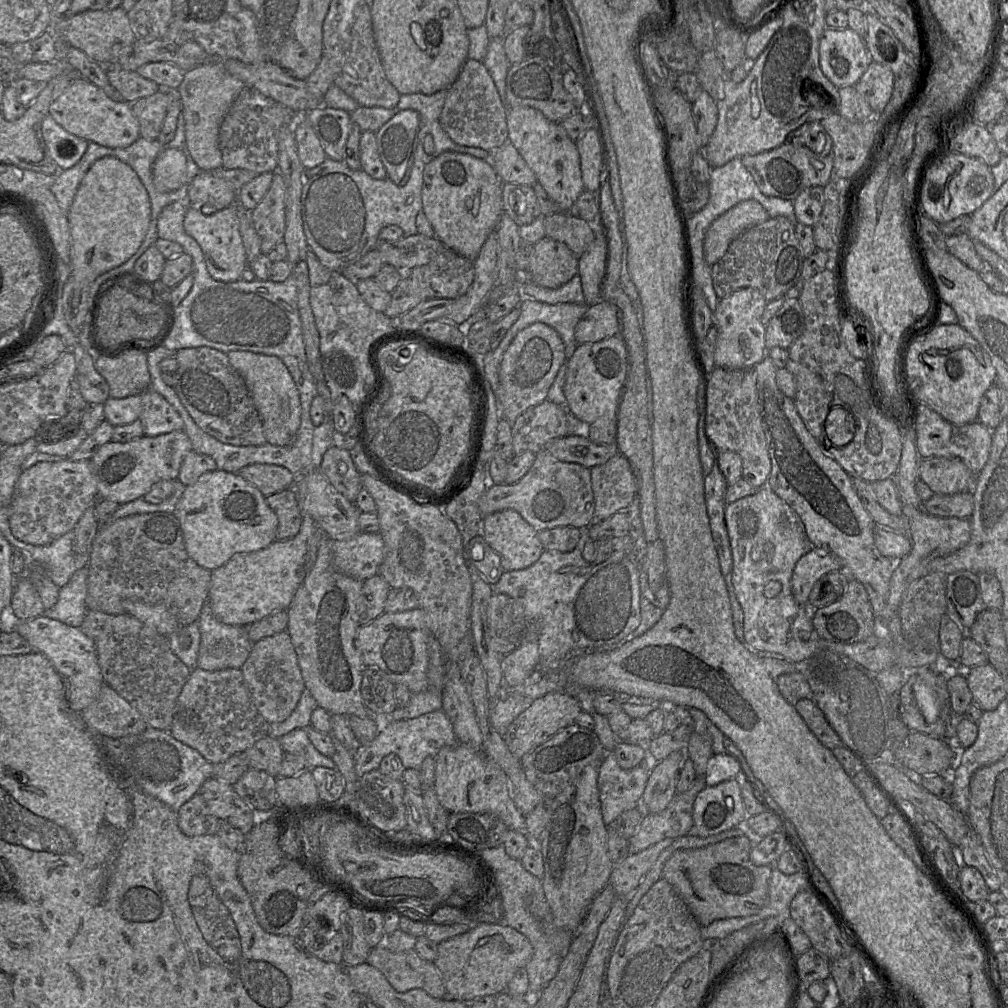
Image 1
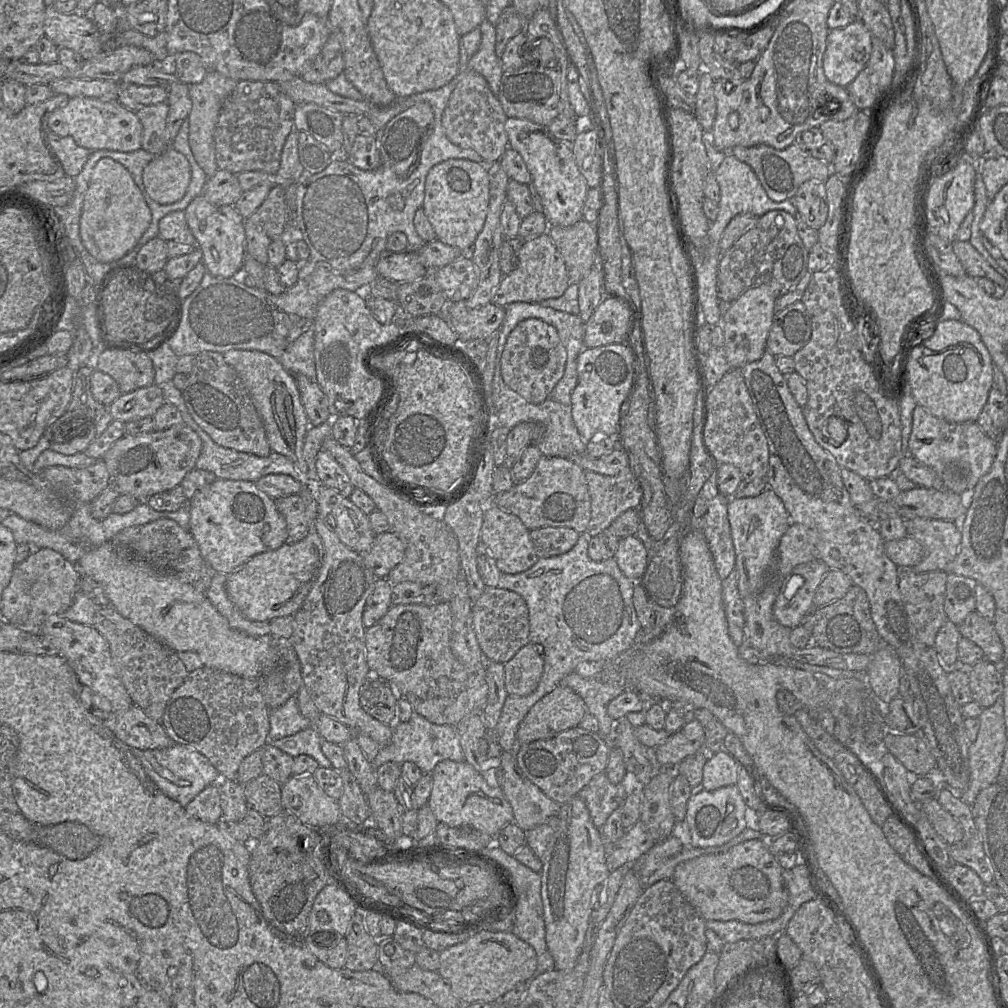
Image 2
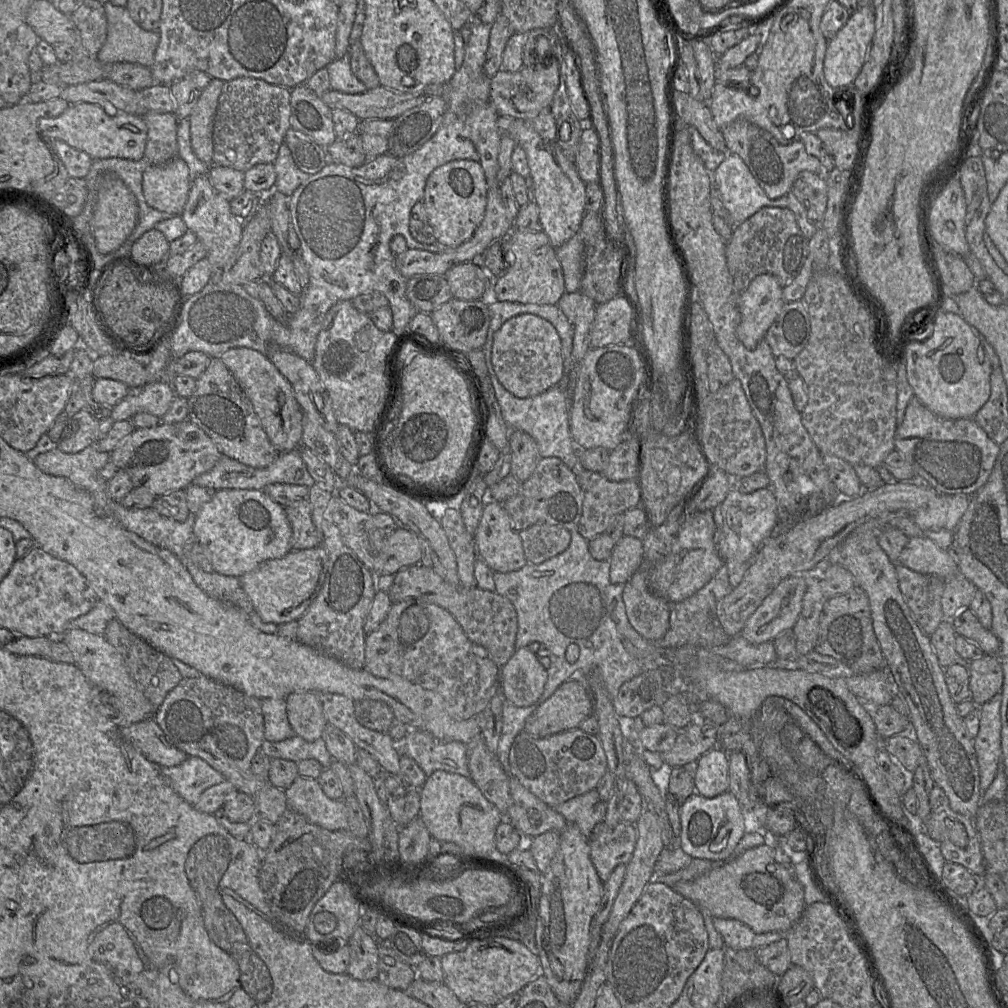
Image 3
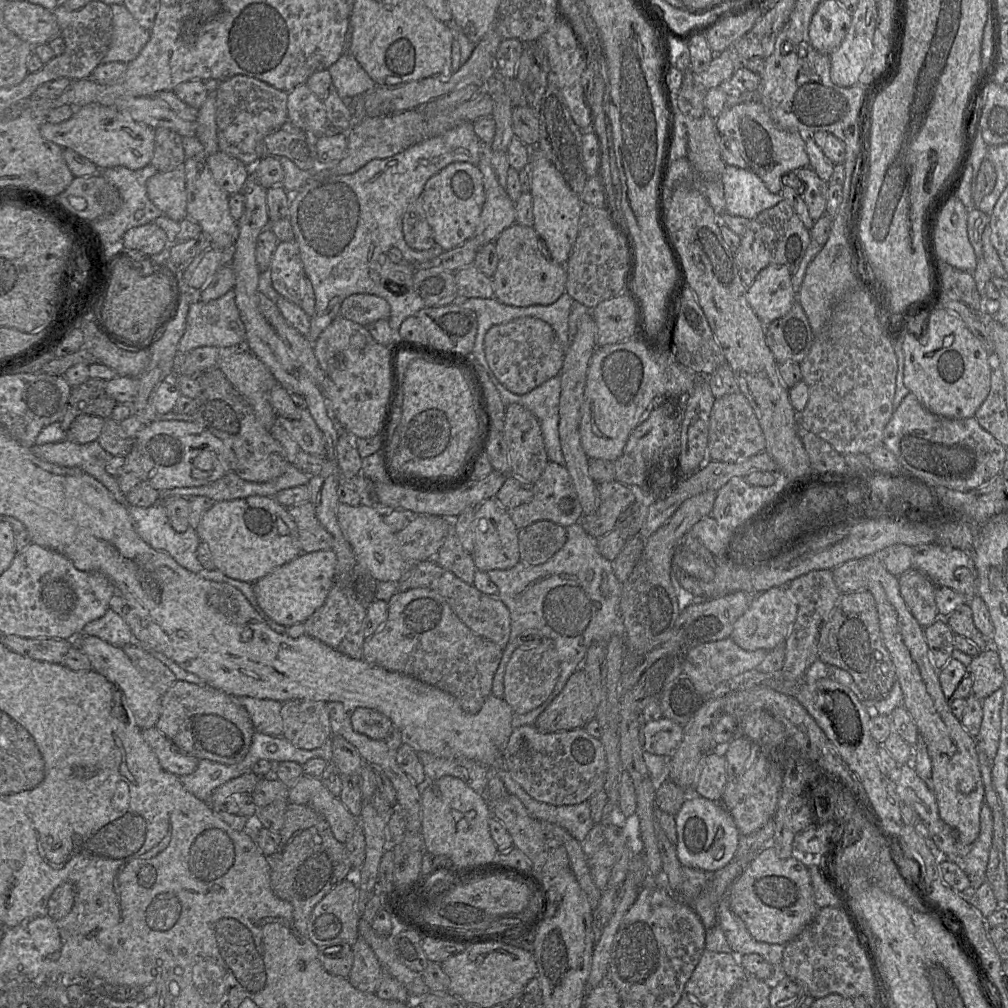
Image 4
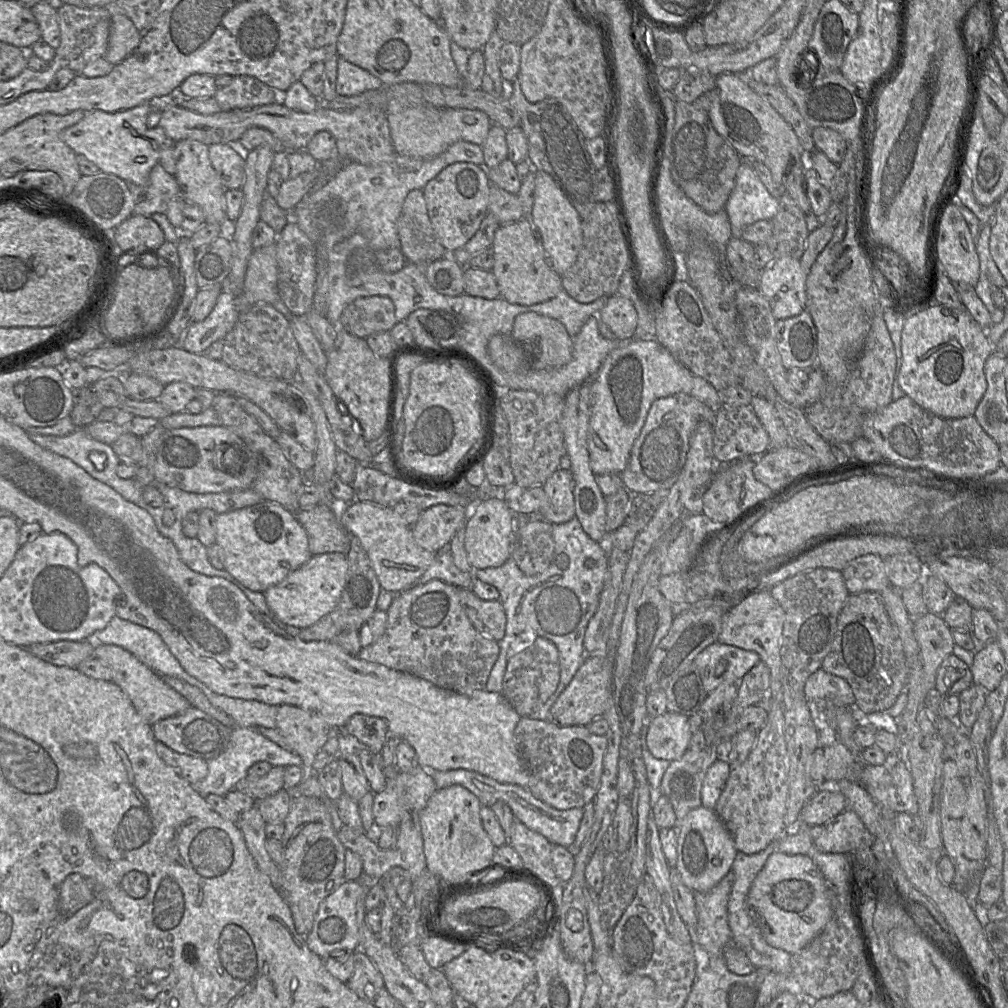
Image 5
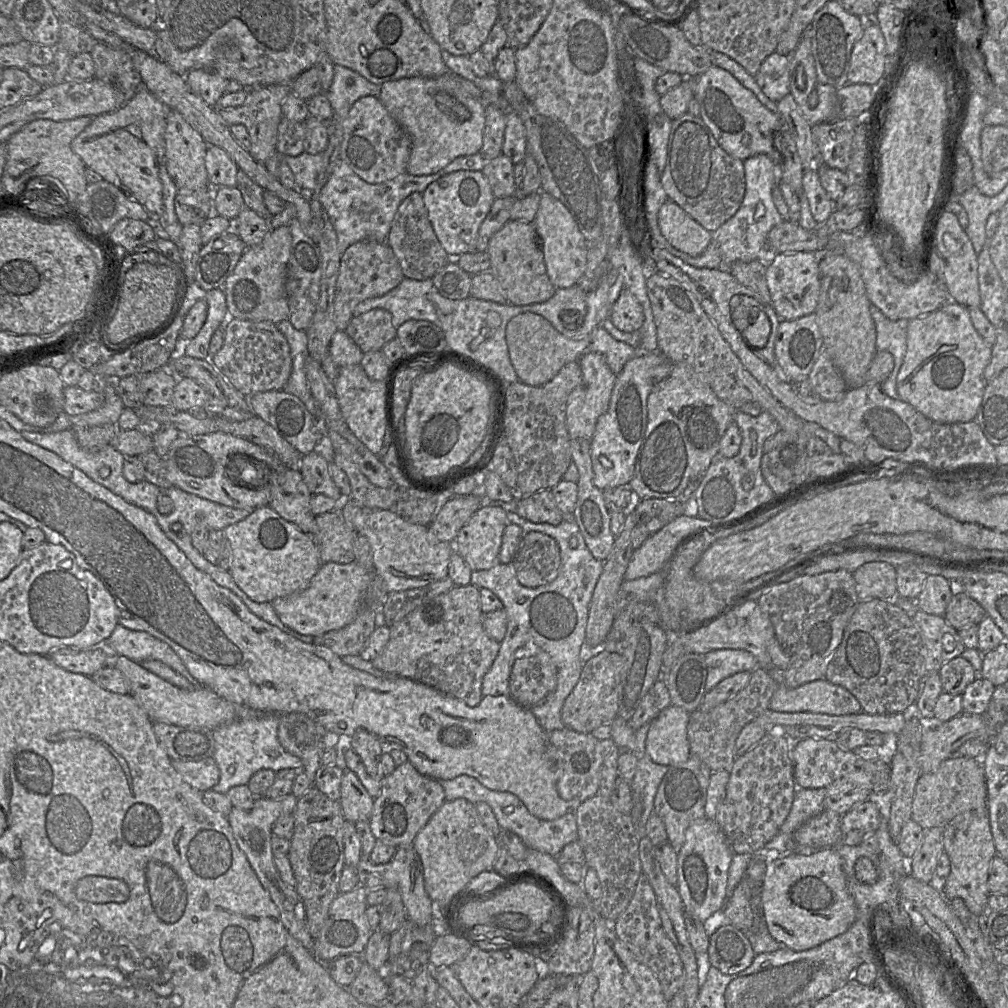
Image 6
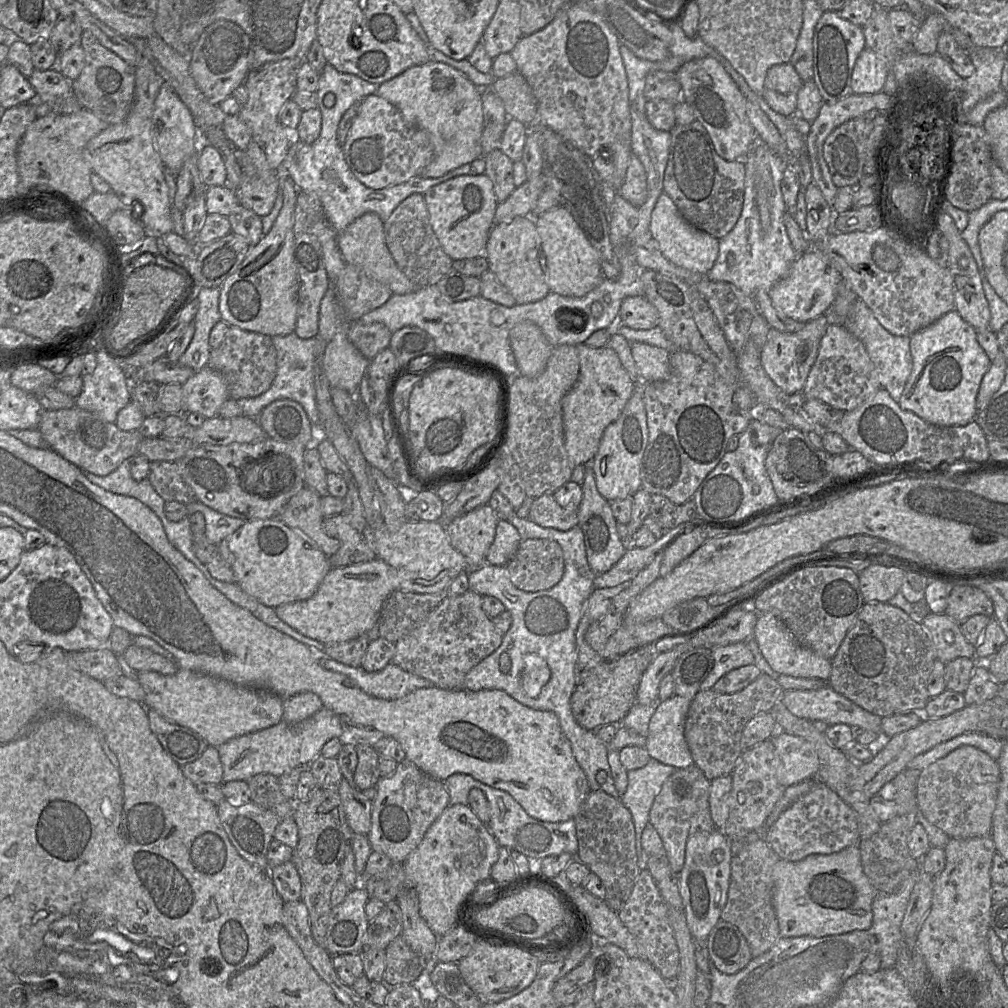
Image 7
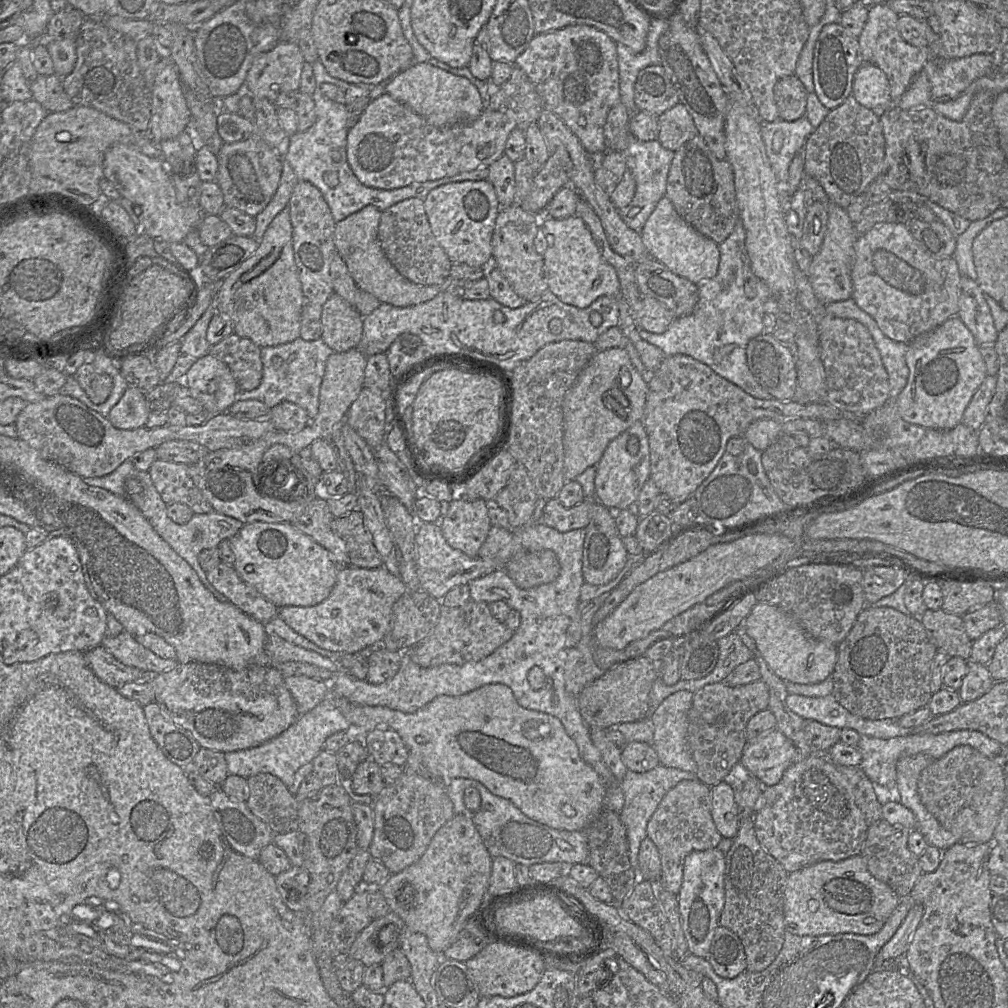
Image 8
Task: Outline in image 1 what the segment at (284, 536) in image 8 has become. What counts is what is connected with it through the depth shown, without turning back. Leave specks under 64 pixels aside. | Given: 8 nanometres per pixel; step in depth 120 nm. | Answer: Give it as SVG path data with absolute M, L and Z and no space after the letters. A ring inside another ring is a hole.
M219 469L204 473L195 483L185 487L173 514L180 522L188 555L199 566L210 571L225 564L236 553L258 551L276 540L276 513L268 505L261 491L237 473Z

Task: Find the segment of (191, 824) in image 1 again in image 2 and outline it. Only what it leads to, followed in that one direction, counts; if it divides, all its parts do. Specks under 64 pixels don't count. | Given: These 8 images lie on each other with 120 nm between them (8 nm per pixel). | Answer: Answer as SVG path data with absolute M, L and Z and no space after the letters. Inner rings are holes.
M217 784L204 788L185 807L188 815L202 822L217 824L222 817L220 791Z

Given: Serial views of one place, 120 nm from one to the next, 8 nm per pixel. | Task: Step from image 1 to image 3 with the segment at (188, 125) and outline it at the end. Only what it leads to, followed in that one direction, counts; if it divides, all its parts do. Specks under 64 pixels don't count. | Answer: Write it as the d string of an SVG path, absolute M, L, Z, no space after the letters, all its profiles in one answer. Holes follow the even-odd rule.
M213 78L201 91L189 116L190 141L195 155L209 167L213 164L214 120L224 81Z

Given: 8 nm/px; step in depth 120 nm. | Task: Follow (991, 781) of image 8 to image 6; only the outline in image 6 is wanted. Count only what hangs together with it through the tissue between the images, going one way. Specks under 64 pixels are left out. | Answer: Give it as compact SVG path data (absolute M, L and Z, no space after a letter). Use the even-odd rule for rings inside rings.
M949 758L932 773L921 774L912 802L911 819L923 829L944 828L957 815L987 807L987 787L982 761L975 758Z

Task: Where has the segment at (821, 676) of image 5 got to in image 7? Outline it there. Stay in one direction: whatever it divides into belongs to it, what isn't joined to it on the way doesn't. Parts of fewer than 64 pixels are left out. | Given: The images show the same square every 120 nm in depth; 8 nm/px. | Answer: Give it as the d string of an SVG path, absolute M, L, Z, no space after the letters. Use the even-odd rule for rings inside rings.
M780 675L776 681L784 690L781 701L796 717L807 719L811 722L824 722L827 725L846 724L859 726L876 734L883 734L881 732L882 717L864 710L845 696L837 693L827 685L827 681L788 675Z

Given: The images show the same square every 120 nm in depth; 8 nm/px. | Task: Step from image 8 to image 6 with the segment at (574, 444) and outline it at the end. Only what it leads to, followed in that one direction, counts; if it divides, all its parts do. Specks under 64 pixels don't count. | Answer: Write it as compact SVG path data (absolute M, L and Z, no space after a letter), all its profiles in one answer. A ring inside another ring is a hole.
M585 351L579 359L582 381L569 395L566 408L566 426L570 439L591 440L598 418L606 412L616 376L609 368L605 357L597 352Z

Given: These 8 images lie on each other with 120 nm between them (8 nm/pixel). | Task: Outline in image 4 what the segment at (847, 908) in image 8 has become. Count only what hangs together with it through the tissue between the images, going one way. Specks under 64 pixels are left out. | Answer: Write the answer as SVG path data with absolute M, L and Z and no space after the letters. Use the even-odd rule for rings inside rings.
M773 846L761 850L731 884L729 904L731 910L743 920L755 940L782 945L786 945L797 937L815 918L819 910L814 902L808 867L793 856L786 859L780 858Z

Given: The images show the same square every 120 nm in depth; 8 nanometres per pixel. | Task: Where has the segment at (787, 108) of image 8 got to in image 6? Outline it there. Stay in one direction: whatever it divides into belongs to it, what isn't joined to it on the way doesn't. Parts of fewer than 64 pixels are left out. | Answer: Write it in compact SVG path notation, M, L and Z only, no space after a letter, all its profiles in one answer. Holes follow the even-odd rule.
M769 55L754 76L763 93L774 102L790 93L789 56Z

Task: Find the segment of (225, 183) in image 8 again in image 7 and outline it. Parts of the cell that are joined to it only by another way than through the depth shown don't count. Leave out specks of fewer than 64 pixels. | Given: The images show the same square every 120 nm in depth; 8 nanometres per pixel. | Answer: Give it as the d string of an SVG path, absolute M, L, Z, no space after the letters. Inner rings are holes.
M254 140L249 143L244 151L253 160L256 166L256 174L254 176L248 176L242 173L241 182L235 190L235 195L240 205L263 217L271 212L280 191L279 172L270 167L263 147Z

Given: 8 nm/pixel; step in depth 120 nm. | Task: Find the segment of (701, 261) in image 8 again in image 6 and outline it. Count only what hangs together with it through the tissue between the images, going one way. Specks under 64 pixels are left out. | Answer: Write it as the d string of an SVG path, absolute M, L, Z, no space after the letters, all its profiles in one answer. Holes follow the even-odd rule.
M671 199L661 206L658 225L669 244L691 256L702 254L712 241L712 233Z

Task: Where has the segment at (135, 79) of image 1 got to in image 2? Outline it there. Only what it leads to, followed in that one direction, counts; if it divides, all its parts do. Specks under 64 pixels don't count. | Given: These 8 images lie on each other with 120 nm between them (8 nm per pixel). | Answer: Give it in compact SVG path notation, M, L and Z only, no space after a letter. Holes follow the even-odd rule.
M118 82L117 101L134 112L149 105L167 102L167 98L168 89L163 87Z

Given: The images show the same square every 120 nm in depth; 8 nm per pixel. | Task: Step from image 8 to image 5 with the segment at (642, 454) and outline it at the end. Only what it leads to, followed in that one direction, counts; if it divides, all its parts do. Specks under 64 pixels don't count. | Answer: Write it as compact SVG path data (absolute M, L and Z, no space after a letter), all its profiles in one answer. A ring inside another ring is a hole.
M631 339L613 349L596 375L588 381L591 387L591 410L587 446L590 466L595 475L622 473L627 466L635 440L640 435L652 403L659 398L685 393L716 409L722 404L719 393L706 380L692 374L656 339Z

